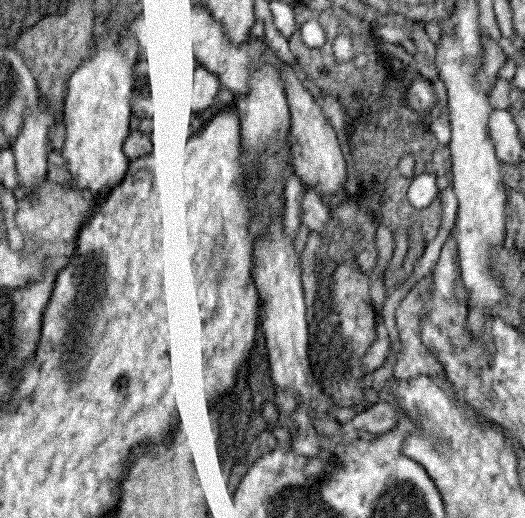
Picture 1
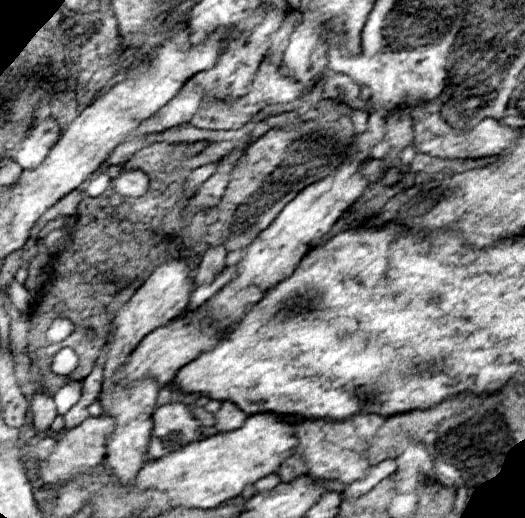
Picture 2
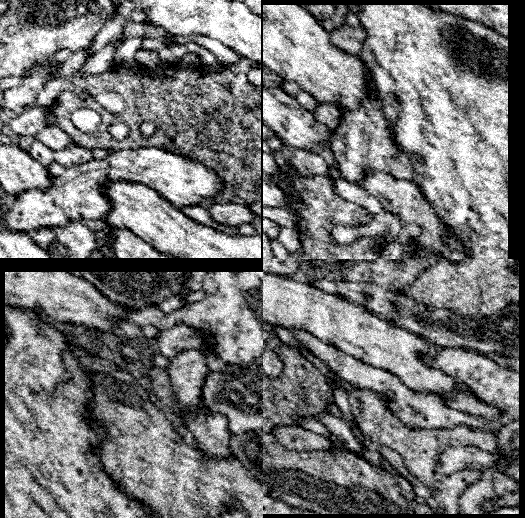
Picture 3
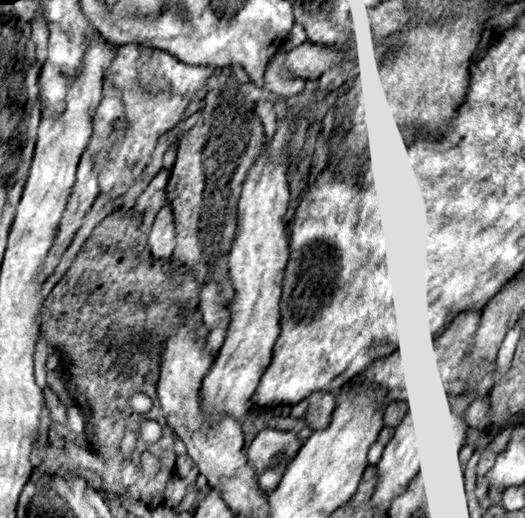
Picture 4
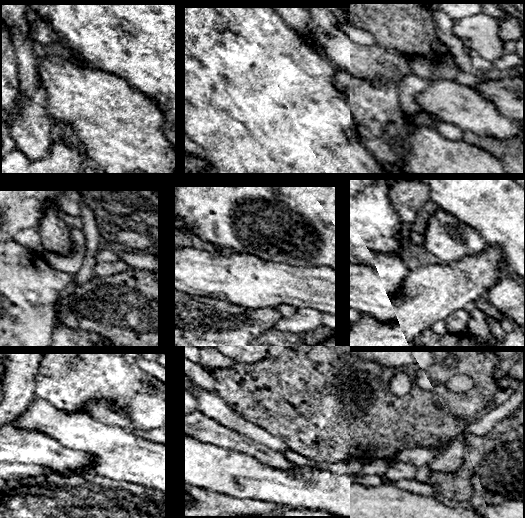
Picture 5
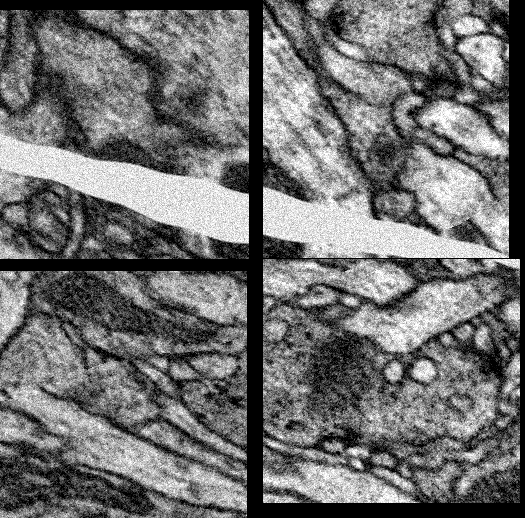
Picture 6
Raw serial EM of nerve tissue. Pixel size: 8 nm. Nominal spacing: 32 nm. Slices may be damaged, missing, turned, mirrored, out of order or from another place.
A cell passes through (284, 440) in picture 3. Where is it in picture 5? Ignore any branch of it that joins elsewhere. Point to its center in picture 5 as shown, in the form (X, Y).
(247, 352)

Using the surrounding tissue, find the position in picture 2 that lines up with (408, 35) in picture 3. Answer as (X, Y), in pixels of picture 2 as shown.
(249, 362)

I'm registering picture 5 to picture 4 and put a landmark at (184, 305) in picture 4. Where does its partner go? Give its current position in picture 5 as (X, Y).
(292, 345)

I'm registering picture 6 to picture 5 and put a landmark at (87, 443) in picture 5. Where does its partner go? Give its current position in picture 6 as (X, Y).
(70, 429)

